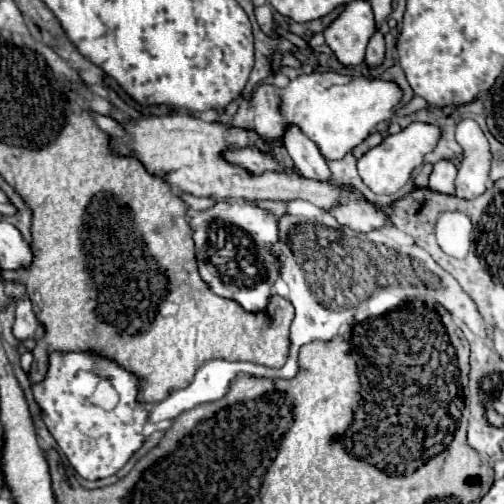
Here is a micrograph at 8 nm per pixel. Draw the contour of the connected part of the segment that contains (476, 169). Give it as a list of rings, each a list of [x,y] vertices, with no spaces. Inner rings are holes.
[[[464,119],[456,127],[456,141],[464,149],[464,159],[458,167],[456,177],[456,197],[476,199],[488,187],[490,169],[490,147],[476,121]]]

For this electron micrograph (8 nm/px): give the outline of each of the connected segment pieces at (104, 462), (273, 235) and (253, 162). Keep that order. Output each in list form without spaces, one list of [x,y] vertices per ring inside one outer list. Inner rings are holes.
[[[86,351],[86,353],[52,353],[50,355],[50,369],[48,369],[44,381],[32,385],[32,393],[34,393],[34,401],[38,403],[38,407],[42,411],[44,425],[48,427],[52,437],[56,439],[60,451],[66,455],[70,465],[84,479],[94,481],[94,479],[114,475],[118,469],[124,467],[124,463],[130,459],[130,455],[142,447],[142,441],[144,441],[142,427],[146,425],[148,411],[142,403],[136,401],[138,377],[134,373],[118,367],[114,361],[110,361],[106,357],[100,357],[90,351]],[[98,369],[102,369],[104,381],[108,381],[118,391],[118,405],[110,411],[92,403],[92,395],[94,395],[98,383],[102,383],[102,381],[98,381]]]
[[[220,199],[210,209],[188,217],[200,279],[214,295],[234,299],[246,313],[266,315],[272,287],[280,275],[280,259],[272,253],[272,245],[278,243],[280,237],[278,221],[268,221],[268,215],[270,211],[244,199]]]
[[[332,71],[298,75],[290,79],[288,87],[280,89],[276,85],[256,87],[248,99],[242,99],[236,115],[232,117],[230,127],[252,129],[260,139],[270,147],[270,151],[260,151],[258,147],[244,149],[226,149],[222,159],[232,165],[238,165],[252,175],[262,175],[264,171],[282,171],[284,163],[280,161],[278,147],[284,143],[286,127],[300,127],[320,149],[324,159],[342,159],[356,145],[360,145],[382,121],[390,119],[390,111],[398,105],[402,93],[396,83],[388,81],[370,81],[364,77],[346,77]]]

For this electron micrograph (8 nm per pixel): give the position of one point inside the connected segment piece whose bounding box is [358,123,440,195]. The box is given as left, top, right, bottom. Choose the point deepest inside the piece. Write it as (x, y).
(385, 169)

